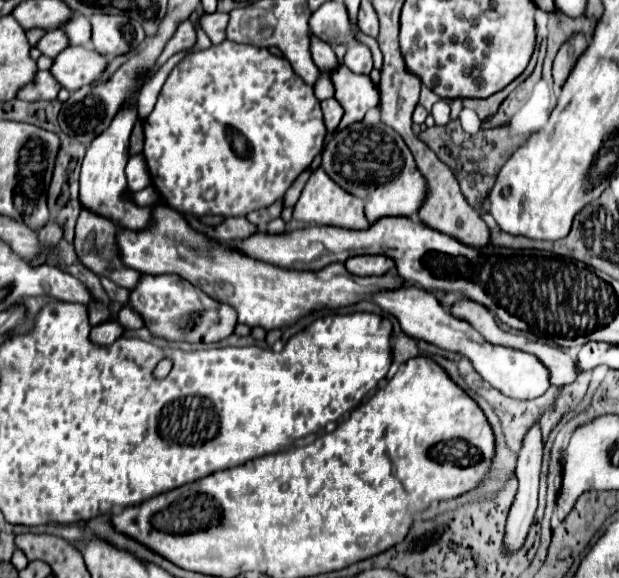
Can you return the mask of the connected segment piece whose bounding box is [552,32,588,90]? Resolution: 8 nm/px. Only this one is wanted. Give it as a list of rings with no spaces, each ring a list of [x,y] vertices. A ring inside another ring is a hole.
[[[578,32],[572,34],[558,50],[554,66],[552,66],[552,76],[554,76],[554,86],[556,90],[560,90],[560,84],[564,84],[564,80],[568,78],[568,72],[574,68],[576,60],[580,58],[580,54],[584,52],[584,48],[588,46],[588,38],[586,34]]]

